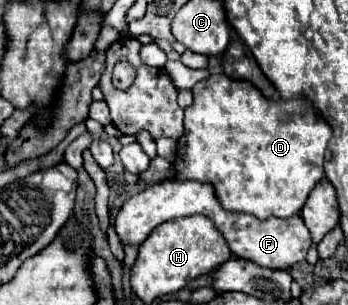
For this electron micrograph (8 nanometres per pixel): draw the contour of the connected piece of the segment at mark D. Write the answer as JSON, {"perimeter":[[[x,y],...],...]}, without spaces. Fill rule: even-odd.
{"perimeter":[[[210,75],[208,79],[204,79],[202,83],[198,83],[198,87],[194,87],[194,103],[190,107],[184,109],[184,135],[178,141],[178,151],[176,151],[176,159],[174,159],[174,171],[176,171],[176,179],[186,181],[186,179],[196,179],[196,181],[208,181],[214,185],[216,189],[216,197],[220,201],[220,205],[226,211],[232,213],[248,213],[254,215],[260,221],[266,221],[270,217],[292,217],[298,215],[300,209],[304,207],[308,193],[316,187],[316,183],[324,177],[324,151],[328,145],[328,139],[332,137],[330,127],[326,121],[322,121],[320,115],[316,115],[316,111],[310,107],[310,103],[306,103],[304,99],[292,99],[292,101],[268,101],[262,93],[256,91],[256,87],[252,83],[246,81],[234,81],[228,75]]]}

